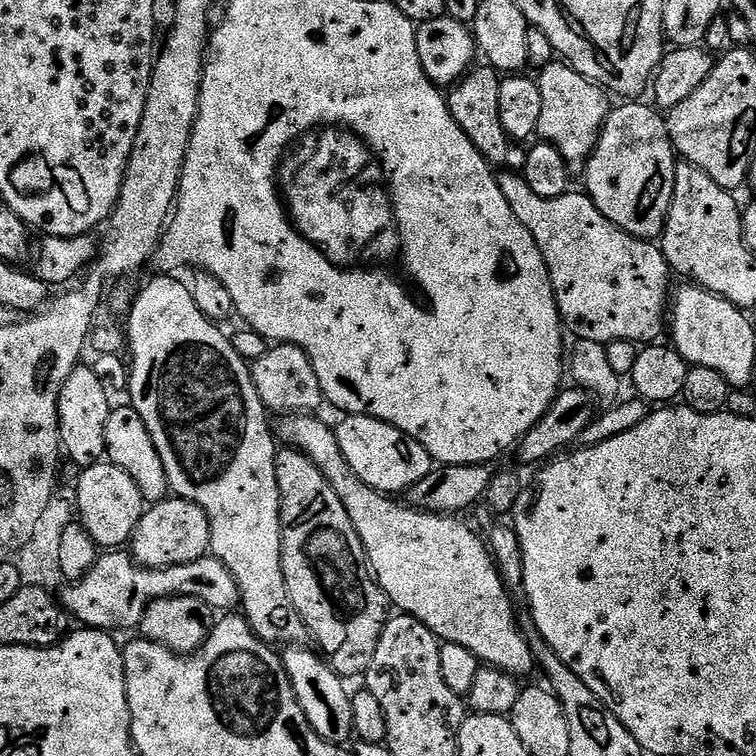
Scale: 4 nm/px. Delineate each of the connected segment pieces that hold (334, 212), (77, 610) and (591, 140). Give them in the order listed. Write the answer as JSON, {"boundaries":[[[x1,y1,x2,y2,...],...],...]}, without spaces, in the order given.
{"boundaries":[[[321,126,305,132,279,165,278,188,296,231,319,248,336,267,356,270,361,266,388,266,384,264,401,255,400,230,392,212,384,170,371,148,355,132,340,126]],[[124,550,105,551,87,574,69,583,59,593,58,599,69,617,73,621,81,620,79,623,83,627,115,633,116,628,139,629,145,610,156,600,171,596,198,598,214,610,232,610,240,602,240,591,230,570,226,570,226,566,222,566,222,562,211,554,182,566,144,568]],[[553,62,539,69,538,83,542,90,542,114,538,117,536,136,562,154,569,173,583,173,610,111,609,93,578,74,567,62]]]}

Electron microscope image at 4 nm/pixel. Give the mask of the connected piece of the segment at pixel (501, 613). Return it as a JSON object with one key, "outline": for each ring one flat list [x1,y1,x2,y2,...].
{"outline":[[284,414,279,417,280,421,275,421,274,435,281,445,289,448,295,448,297,452,308,456,310,462,314,462,314,466,318,466,318,470,322,470,322,474,326,478,326,482,334,490,334,494,338,494,338,502,342,502,342,506,346,506,346,510,350,514,350,522,354,522,358,538,364,547,364,553,368,555,368,567,372,569,372,575,376,578,376,583,384,593,388,595,391,607,399,610,403,615,412,616,418,622,425,624,428,629,436,635,436,639,454,646,466,646,466,650,470,650,470,654,474,654,480,659,481,665,489,668,500,668,504,672,511,672,517,678,524,678,531,668,534,668,534,659,531,646,528,644,528,637,524,632,520,633,520,628,516,625,516,608,512,605,514,599,513,593,507,590,504,586,502,577,499,576,499,571,496,568,496,563,492,558,492,553,489,552,489,546,468,524,463,524,463,519,457,518,452,514,441,514,439,512,424,512,420,508,413,508,407,503,401,502,399,499,389,498,385,493,374,490,370,486,366,486,362,482,362,478,358,478,358,474,354,474,354,470,350,470,350,462,346,462,346,454,342,454,342,446,338,446,338,438,335,431,331,427,320,421,321,417,316,414]]}

